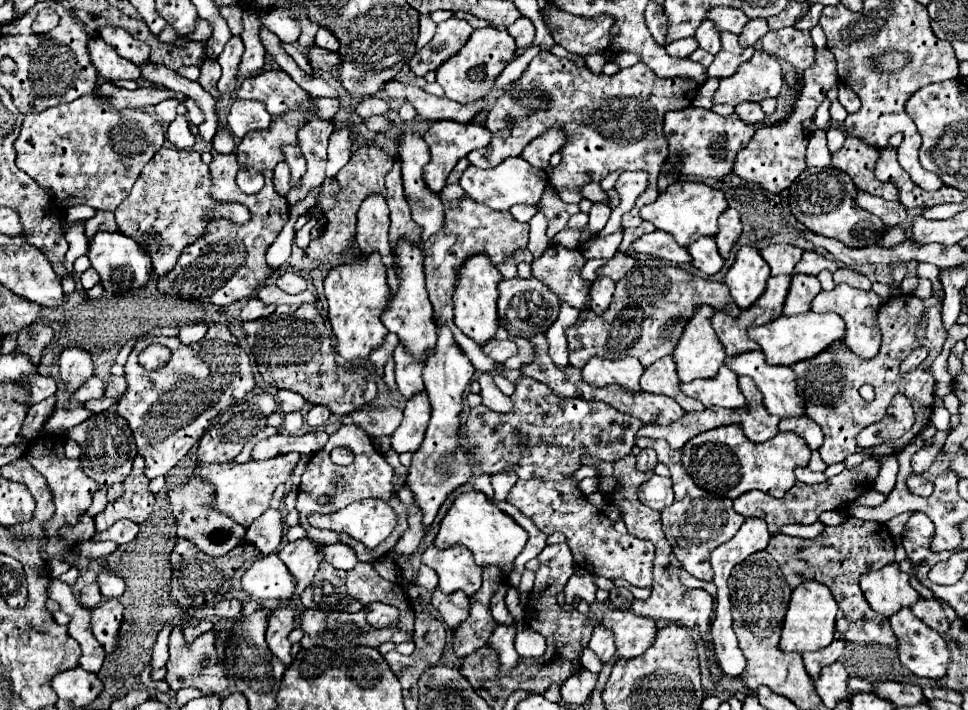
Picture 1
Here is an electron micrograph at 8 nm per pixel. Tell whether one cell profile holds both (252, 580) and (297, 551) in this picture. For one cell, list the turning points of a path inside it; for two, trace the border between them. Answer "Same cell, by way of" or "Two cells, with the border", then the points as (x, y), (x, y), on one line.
Two cells, with the border (278, 554), (280, 560), (288, 567), (290, 576), (295, 580), (295, 592), (291, 600)

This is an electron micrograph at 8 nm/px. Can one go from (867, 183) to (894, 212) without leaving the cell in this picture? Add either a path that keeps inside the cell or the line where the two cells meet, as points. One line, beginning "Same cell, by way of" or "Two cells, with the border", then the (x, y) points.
Two cells, with the border (858, 191), (867, 192), (868, 194), (873, 194), (874, 196), (879, 196), (880, 198), (884, 198), (884, 200), (896, 200)

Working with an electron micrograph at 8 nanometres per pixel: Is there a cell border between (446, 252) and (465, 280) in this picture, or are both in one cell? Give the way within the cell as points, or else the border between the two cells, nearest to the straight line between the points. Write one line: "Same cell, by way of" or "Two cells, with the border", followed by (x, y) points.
Two cells, with the border (453, 305), (452, 294), (455, 292), (456, 270), (464, 263), (464, 260), (468, 259), (468, 256), (473, 256), (477, 253), (480, 253)

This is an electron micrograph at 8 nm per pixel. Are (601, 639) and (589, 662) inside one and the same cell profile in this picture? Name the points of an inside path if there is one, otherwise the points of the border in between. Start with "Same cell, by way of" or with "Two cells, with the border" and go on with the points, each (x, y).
Two cells, with the border (587, 647), (590, 648), (590, 650), (592, 650), (592, 652), (594, 652), (596, 656), (598, 656), (600, 662), (602, 662), (602, 664), (605, 666)

